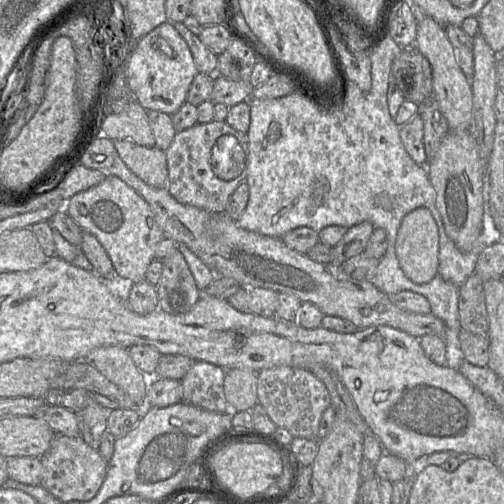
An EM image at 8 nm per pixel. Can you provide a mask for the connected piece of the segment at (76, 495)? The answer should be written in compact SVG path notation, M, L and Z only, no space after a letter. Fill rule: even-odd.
M62 434L54 436L49 449L40 457L40 461L43 466L40 485L62 503L91 500L102 486L108 463L98 449L87 445L80 435L68 437Z

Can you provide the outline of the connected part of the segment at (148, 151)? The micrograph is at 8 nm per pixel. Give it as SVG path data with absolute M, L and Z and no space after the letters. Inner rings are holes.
M113 140L114 147L126 166L152 187L168 189L166 155L158 147L146 147L131 140Z

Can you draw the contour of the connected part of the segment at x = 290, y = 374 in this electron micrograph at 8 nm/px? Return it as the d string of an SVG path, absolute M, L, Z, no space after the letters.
M278 366L257 372L257 398L277 427L287 429L293 437L318 441L319 424L323 412L331 406L325 384L311 371Z

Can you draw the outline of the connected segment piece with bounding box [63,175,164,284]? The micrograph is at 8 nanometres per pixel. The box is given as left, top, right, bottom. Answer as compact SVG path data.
M106 176L99 184L75 194L63 210L75 220L82 230L97 238L119 276L130 279L134 284L145 280L147 268L154 260L155 249L164 238L164 234L156 223L149 204L133 188L116 176Z

